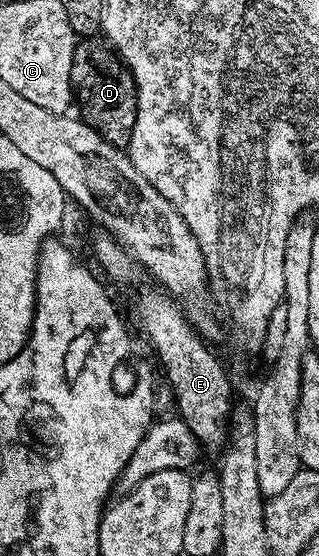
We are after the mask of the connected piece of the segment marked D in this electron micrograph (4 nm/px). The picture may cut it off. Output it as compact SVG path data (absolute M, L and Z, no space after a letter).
M104 37L82 38L78 41L73 57L73 85L85 97L84 121L94 126L112 146L128 147L135 120L137 119L137 85L131 72L125 69L124 62L117 56L117 51L105 41Z

